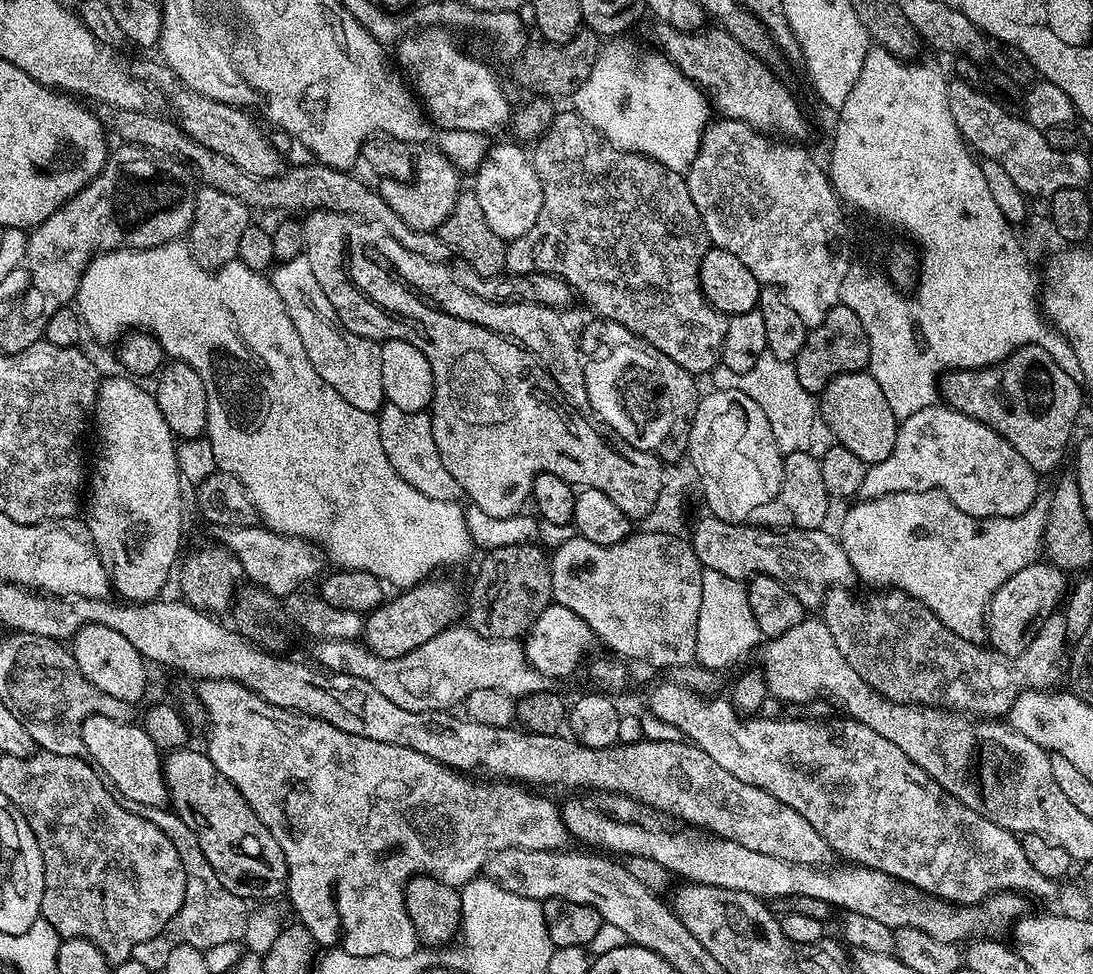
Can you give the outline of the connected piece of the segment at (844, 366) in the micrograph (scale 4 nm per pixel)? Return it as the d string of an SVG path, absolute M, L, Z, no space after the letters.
M839 303L834 305L830 314L822 318L820 325L811 329L794 361L798 382L802 382L802 390L820 394L825 386L834 378L851 372L862 372L870 362L870 342L866 334L866 326L858 319L858 314L850 310L850 306Z

